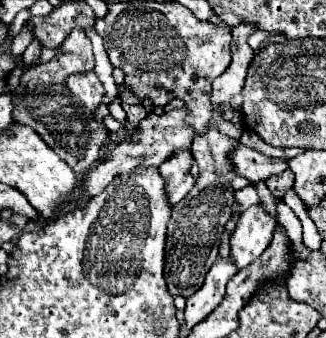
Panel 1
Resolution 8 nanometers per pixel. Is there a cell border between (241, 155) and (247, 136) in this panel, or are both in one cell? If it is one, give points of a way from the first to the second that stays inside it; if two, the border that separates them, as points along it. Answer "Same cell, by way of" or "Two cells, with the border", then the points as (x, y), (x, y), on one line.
Two cells, with the border (239, 143), (253, 148), (253, 150), (265, 156), (277, 158), (288, 163)

